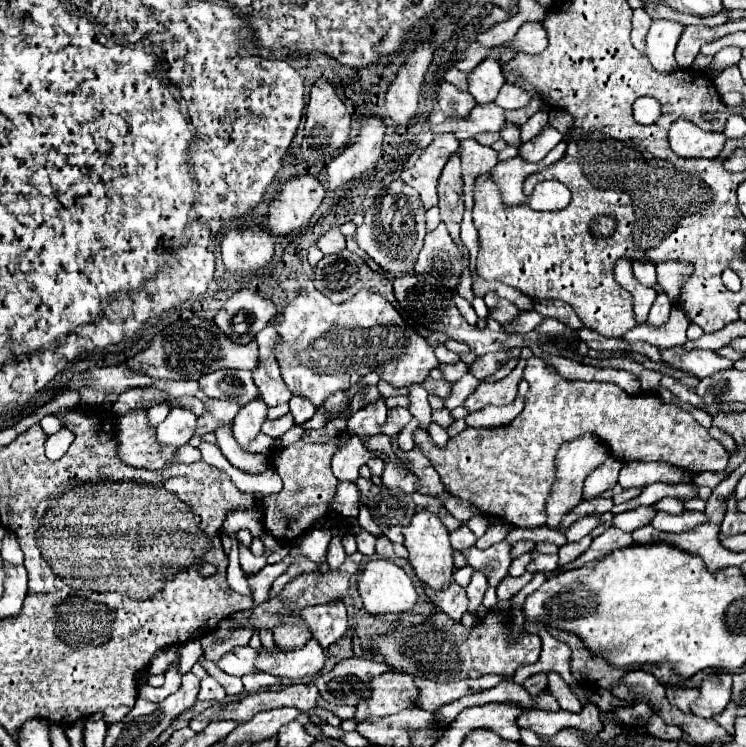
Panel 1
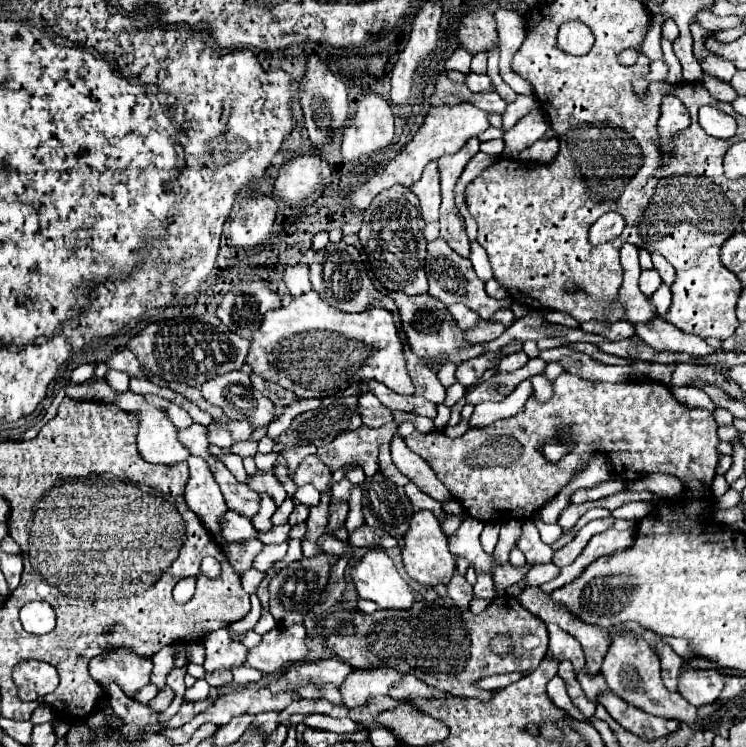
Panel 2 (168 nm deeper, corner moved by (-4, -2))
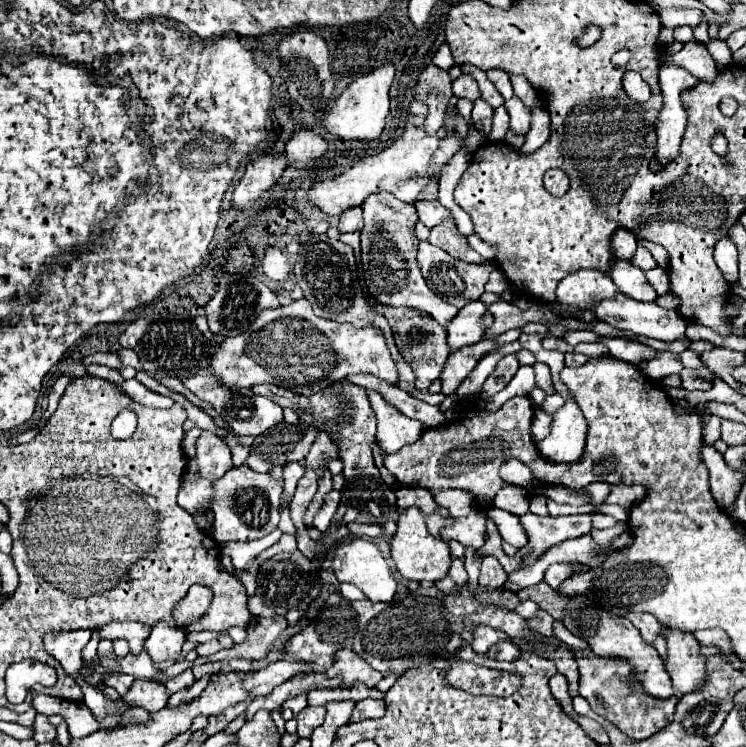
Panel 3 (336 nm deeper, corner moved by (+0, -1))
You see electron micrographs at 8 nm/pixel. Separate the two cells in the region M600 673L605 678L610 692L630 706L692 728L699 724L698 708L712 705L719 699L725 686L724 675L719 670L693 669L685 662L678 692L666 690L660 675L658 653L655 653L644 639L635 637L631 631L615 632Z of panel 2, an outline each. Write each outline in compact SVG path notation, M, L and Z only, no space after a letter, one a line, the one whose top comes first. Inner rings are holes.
M615 632L600 673L605 678L610 692L630 706L636 706L645 713L680 722L692 728L699 724L697 707L689 705L678 692L665 689L660 675L658 653L655 653L644 639L635 637L633 632Z
M687 662L680 677L678 693L685 698L689 705L697 707L712 705L725 686L725 678L719 670L693 669Z

